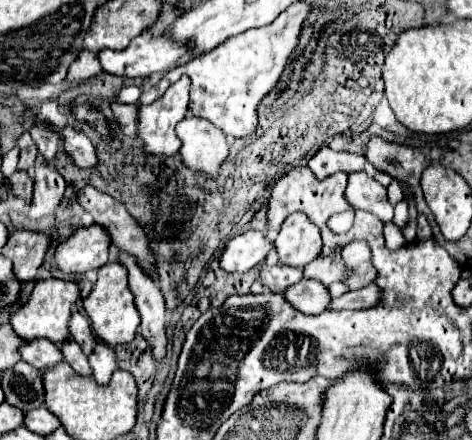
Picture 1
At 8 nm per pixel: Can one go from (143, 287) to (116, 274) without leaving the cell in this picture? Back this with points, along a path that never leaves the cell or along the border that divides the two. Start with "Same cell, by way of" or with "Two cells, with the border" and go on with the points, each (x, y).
Two cells, with the border (117, 259), (124, 266), (127, 266), (128, 269), (129, 287), (135, 296), (135, 305), (141, 316), (138, 334)

